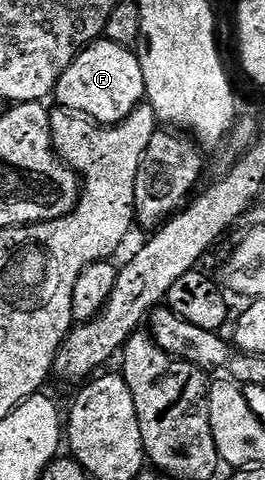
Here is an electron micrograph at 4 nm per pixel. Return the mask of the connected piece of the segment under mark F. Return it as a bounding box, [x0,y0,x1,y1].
[57,39,146,125]

